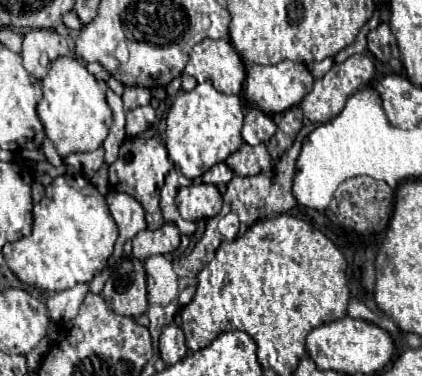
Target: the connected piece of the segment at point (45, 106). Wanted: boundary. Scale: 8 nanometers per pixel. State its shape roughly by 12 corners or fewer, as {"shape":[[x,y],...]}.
{"shape":[[52,60],[36,106],[64,158],[102,146],[106,82]]}

